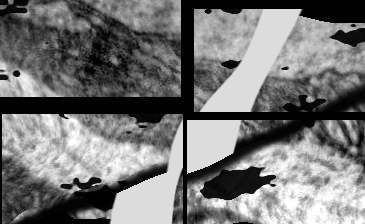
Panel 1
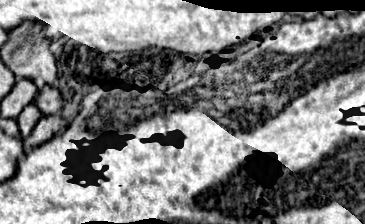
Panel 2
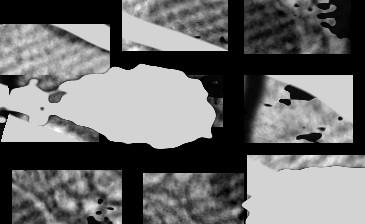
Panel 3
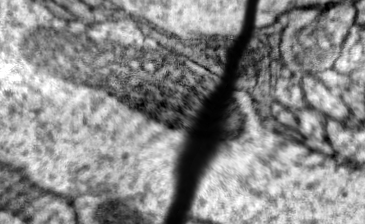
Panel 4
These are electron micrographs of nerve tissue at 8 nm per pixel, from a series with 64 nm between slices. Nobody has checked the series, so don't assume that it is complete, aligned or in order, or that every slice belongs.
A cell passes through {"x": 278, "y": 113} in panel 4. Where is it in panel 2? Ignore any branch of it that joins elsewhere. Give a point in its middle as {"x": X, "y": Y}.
{"x": 48, "y": 127}

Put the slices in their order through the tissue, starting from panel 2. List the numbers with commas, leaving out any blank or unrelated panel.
2, 1, 4, 3

